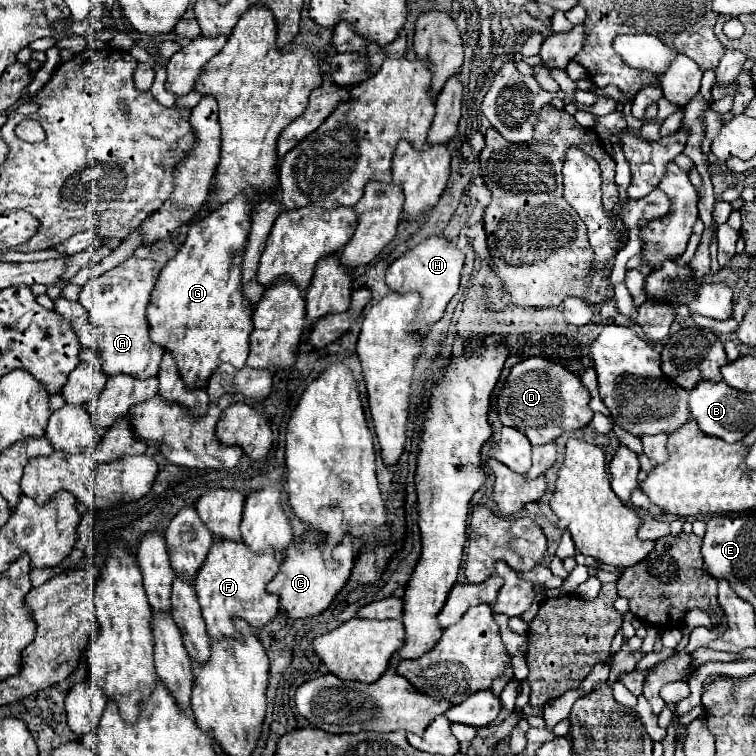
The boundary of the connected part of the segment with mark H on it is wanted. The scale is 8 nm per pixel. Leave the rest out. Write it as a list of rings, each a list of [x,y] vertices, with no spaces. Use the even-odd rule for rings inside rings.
[[[444,236],[424,238],[418,246],[404,252],[400,258],[396,258],[390,264],[390,268],[386,270],[386,284],[390,290],[398,290],[398,292],[416,290],[422,294],[422,308],[414,330],[424,330],[442,318],[446,304],[458,292],[462,266],[464,266],[464,252]]]

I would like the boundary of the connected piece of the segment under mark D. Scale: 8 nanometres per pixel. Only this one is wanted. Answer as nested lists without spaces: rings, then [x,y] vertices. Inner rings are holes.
[[[536,356],[526,358],[512,366],[496,398],[498,420],[504,426],[512,426],[516,430],[524,428],[524,424],[542,428],[542,432],[522,432],[532,446],[548,444],[564,432],[586,426],[594,416],[594,412],[588,408],[588,402],[590,402],[590,394],[582,386],[576,374],[568,372],[566,368],[546,358],[536,358]],[[544,420],[550,420],[550,426],[544,426]]]

